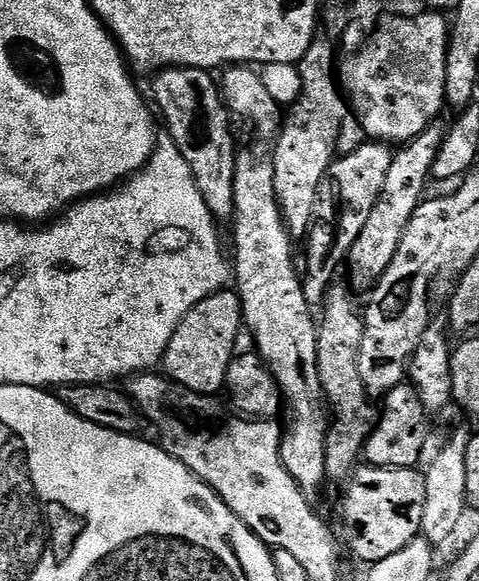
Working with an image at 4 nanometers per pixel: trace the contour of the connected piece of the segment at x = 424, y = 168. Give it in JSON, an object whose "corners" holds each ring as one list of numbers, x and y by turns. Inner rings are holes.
{"corners":[[445,125,430,126,395,153,392,168,388,168,388,176,384,179,384,192,380,192,380,200,376,200,376,208,372,208,368,224,364,224,364,232,360,232,356,244,352,244,348,270,350,266,350,274,356,285,373,287,388,268,388,264,392,264,392,256,396,256,396,248,400,248,404,228,408,228,412,212,416,212,416,208,424,200,426,185,432,182,436,156,440,152,442,141,446,139,446,131]]}

